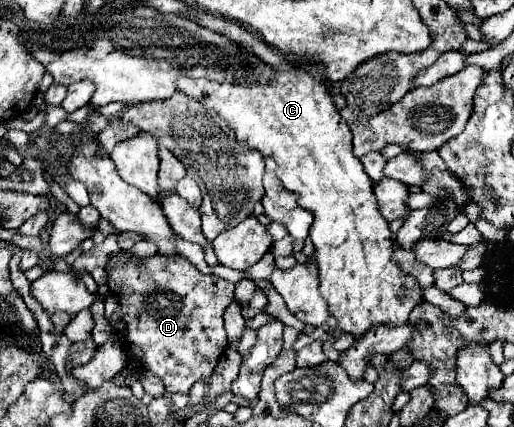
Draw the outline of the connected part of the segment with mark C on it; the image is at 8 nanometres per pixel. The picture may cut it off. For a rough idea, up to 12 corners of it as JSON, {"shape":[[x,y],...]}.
{"shape":[[322,74],[178,78],[314,214],[360,340],[422,302]]}

